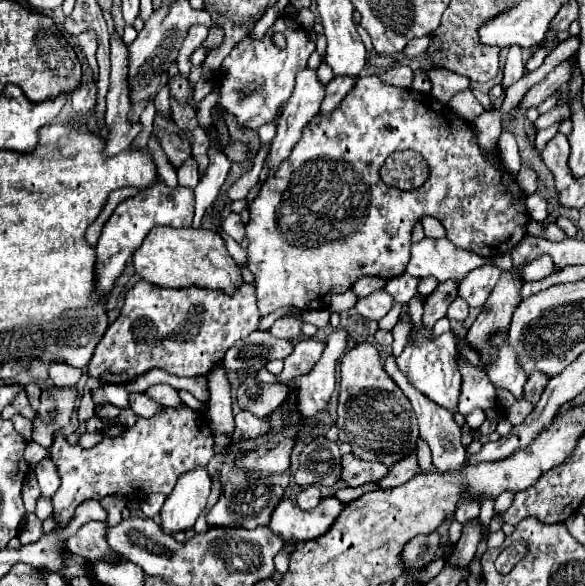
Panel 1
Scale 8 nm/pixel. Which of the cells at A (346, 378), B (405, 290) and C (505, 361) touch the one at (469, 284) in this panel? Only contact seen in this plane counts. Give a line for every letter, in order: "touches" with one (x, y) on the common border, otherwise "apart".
A: apart
B: apart
C: apart

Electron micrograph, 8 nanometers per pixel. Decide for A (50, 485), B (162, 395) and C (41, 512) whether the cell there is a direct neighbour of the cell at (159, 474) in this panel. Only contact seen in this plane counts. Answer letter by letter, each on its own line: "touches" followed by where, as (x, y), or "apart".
A: touches (56, 473)
B: touches (172, 406)
C: touches (52, 504)

